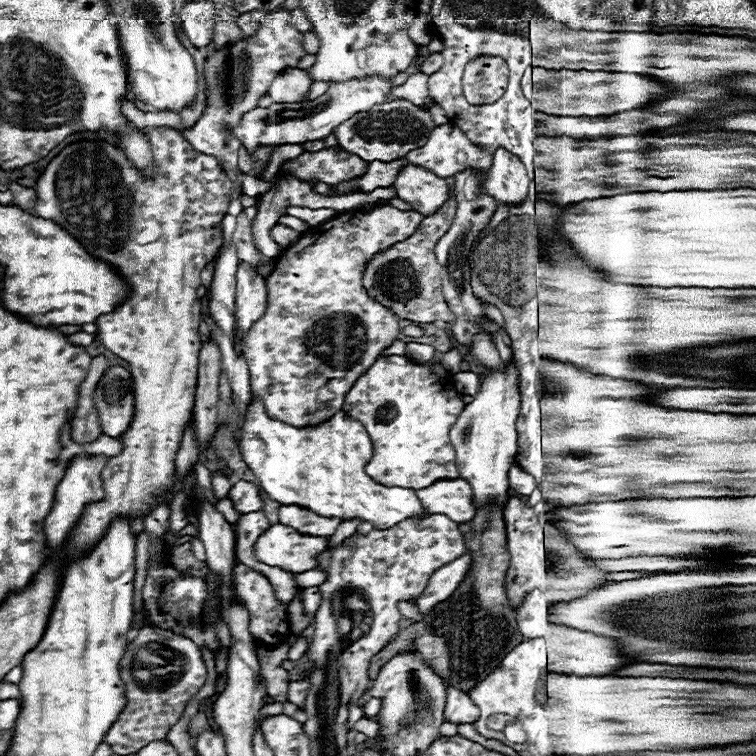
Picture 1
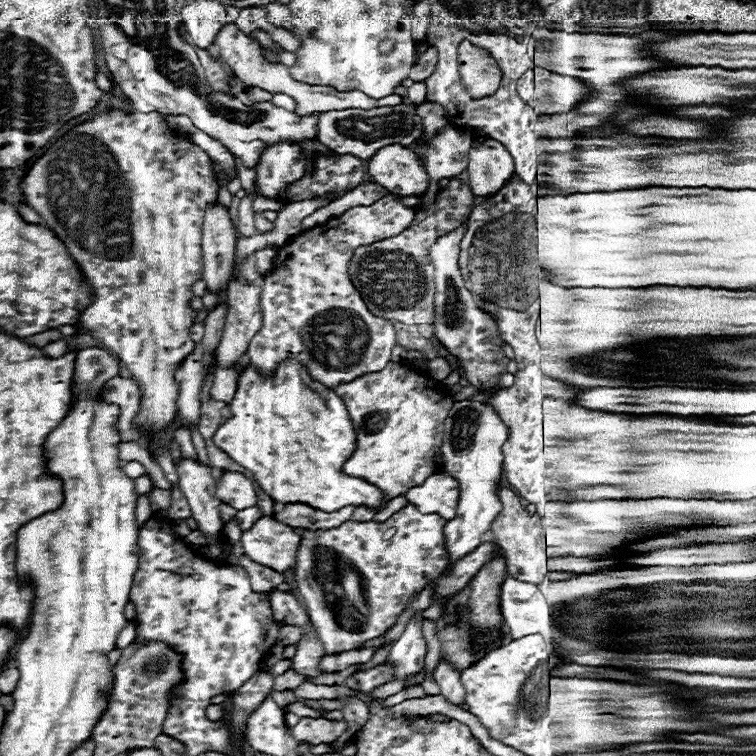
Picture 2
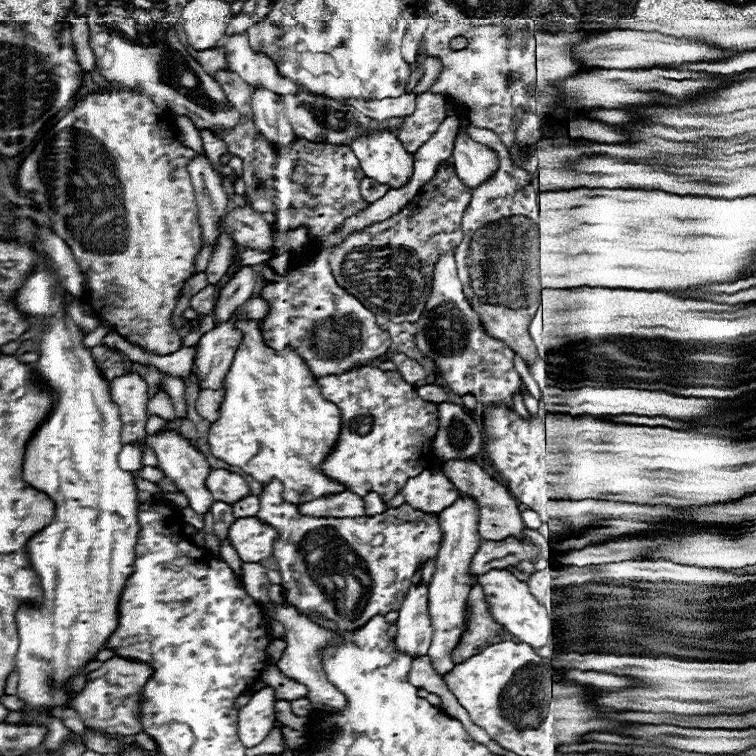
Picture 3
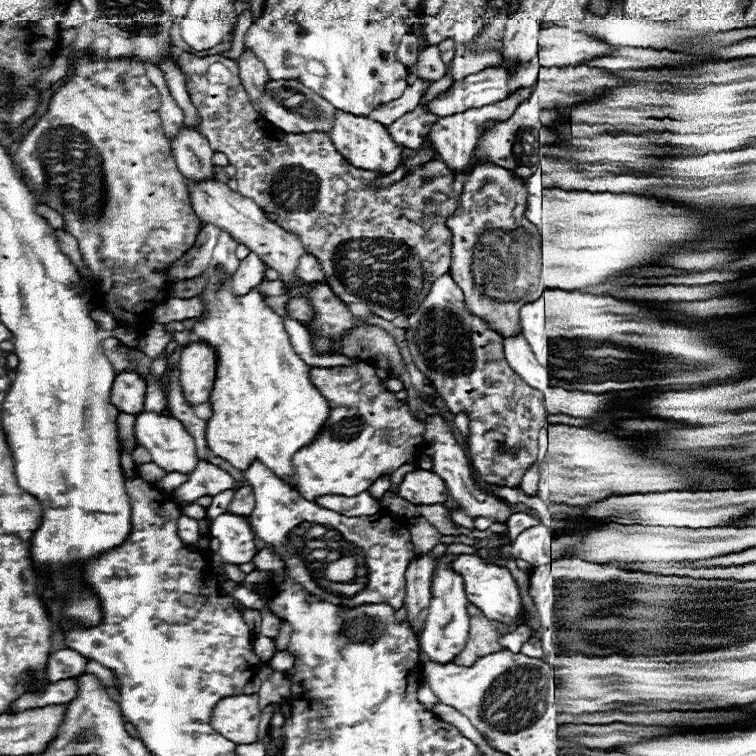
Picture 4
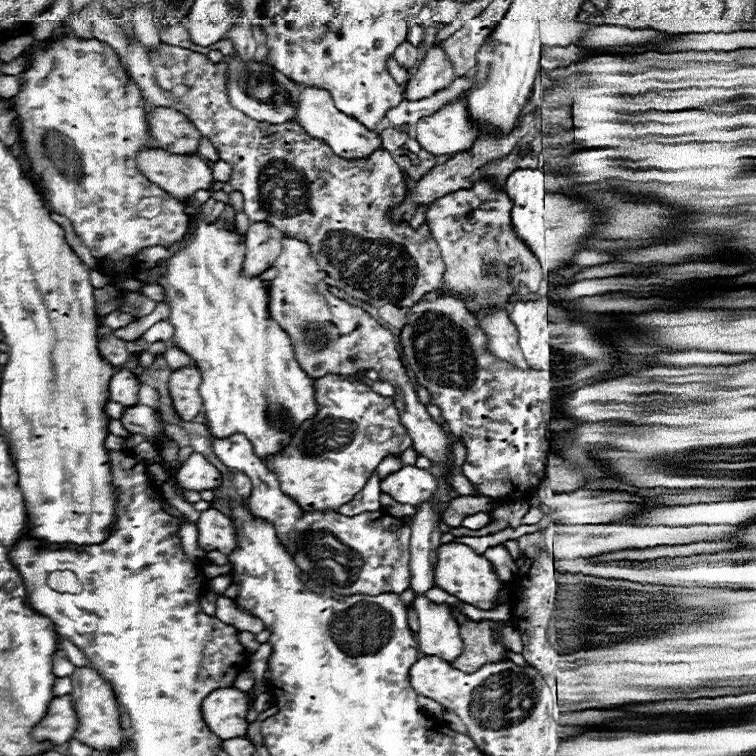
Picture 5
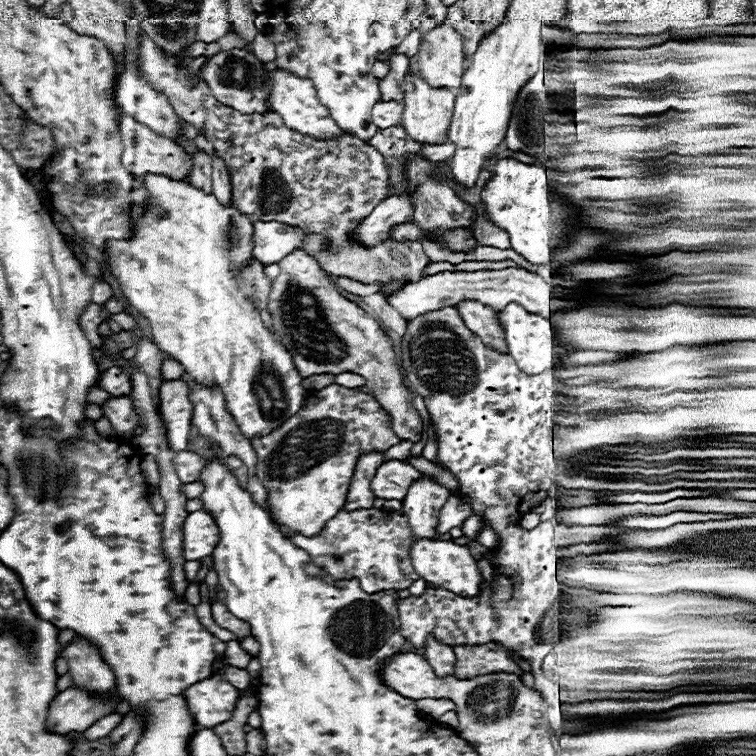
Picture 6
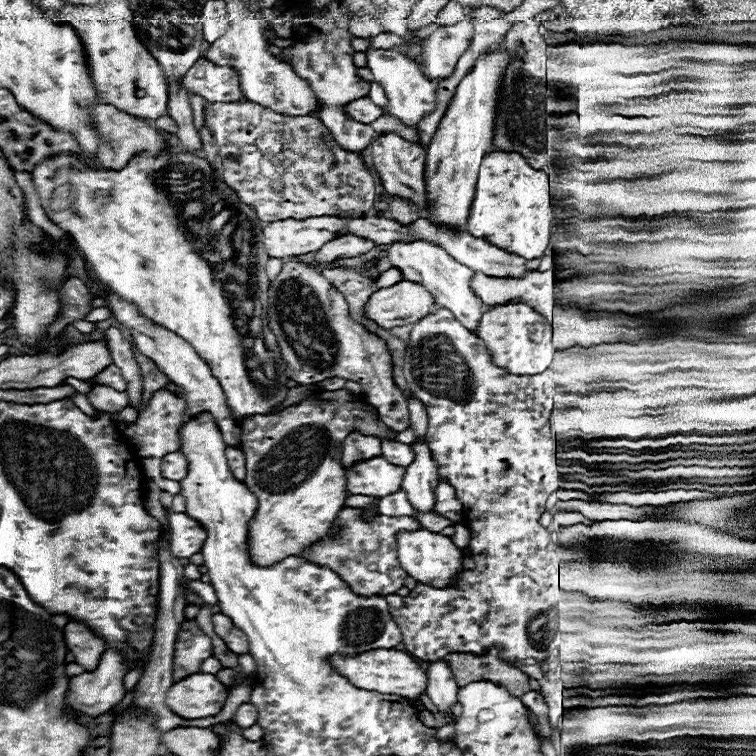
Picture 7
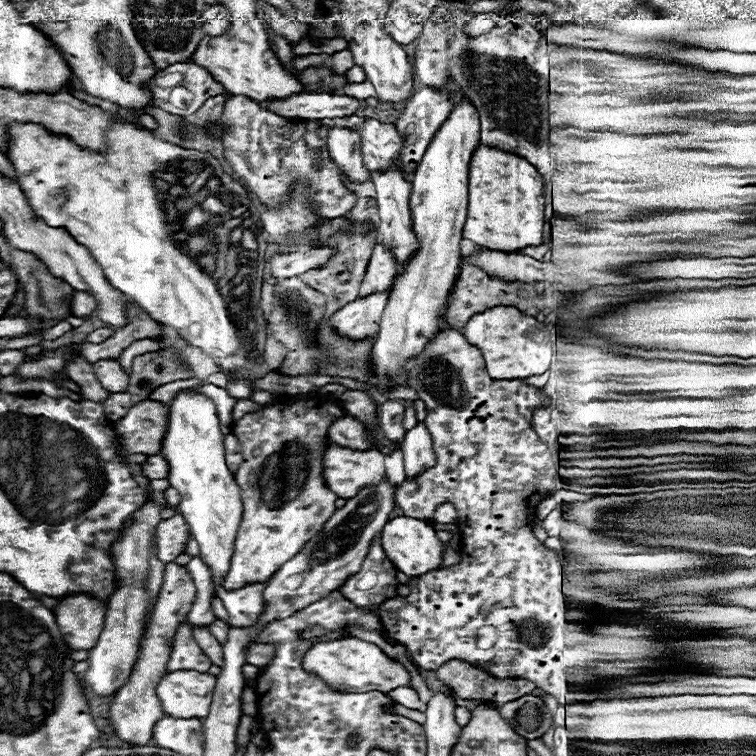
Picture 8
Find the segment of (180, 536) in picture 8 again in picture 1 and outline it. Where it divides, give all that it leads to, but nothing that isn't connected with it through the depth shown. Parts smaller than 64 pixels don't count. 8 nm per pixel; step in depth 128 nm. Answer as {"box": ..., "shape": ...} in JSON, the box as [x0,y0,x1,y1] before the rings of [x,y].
{"box":[256,526,328,572],"shape":[[[270,526],[256,542],[256,556],[264,564],[272,564],[290,572],[306,572],[318,568],[316,556],[326,550],[328,538],[308,536],[300,532],[290,534],[292,544],[286,544],[286,526]]]}

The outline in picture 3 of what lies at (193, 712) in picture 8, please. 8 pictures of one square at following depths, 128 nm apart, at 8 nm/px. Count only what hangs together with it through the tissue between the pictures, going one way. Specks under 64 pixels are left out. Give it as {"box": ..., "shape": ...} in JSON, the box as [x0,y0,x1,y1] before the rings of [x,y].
{"box":[238,686,274,748],"shape":[[[266,686],[260,692],[252,694],[252,700],[238,710],[238,738],[246,748],[258,746],[274,728],[274,688]]]}

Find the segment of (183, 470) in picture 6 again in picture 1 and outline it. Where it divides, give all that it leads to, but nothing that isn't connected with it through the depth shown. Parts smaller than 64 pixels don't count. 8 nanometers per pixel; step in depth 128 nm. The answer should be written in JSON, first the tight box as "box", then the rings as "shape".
{"box":[230,480,264,514],"shape":[[[238,480],[232,490],[230,490],[230,500],[234,502],[234,508],[240,514],[250,514],[250,512],[258,512],[264,508],[264,500],[258,494],[258,488],[252,482],[244,482]]]}

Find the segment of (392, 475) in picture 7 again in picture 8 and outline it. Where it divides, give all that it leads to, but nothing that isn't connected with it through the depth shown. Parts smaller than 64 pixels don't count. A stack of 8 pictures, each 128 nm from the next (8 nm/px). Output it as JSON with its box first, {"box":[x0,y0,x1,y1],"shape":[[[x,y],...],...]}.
{"box":[324,444,386,498],"shape":[[[330,444],[324,454],[324,476],[338,498],[352,498],[364,486],[376,486],[386,478],[384,454],[378,450],[356,452]]]}

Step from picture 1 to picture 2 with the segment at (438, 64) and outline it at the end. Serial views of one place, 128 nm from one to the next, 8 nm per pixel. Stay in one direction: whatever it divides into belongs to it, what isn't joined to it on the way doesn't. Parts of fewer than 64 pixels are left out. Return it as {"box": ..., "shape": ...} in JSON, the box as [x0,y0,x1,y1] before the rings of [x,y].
{"box":[409,46,438,82],"shape":[[[430,46],[418,60],[416,65],[412,67],[409,78],[414,82],[421,82],[426,80],[434,70],[436,70],[436,64],[438,64],[438,52]]]}

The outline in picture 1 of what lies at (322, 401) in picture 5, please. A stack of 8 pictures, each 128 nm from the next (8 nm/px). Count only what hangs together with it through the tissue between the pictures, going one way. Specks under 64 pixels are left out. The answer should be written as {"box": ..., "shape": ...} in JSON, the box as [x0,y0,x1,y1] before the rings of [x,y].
{"box":[344,356,466,490],"shape":[[[382,356],[378,358],[372,368],[356,380],[356,384],[350,388],[344,412],[362,422],[366,432],[372,438],[374,444],[374,456],[366,466],[368,476],[372,476],[376,482],[384,486],[400,486],[400,488],[412,488],[420,490],[436,480],[446,478],[460,478],[458,466],[456,466],[456,452],[450,444],[450,428],[456,424],[456,418],[464,410],[466,402],[462,400],[462,394],[454,388],[454,376],[436,360],[428,360],[424,364],[418,364],[410,360],[408,356]]]}

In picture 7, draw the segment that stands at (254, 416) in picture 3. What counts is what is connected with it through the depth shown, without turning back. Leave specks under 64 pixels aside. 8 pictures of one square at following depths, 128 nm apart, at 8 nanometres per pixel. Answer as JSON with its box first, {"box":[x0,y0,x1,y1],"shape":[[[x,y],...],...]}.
{"box":[32,152,290,420],"shape":[[[166,152],[154,160],[154,158],[142,154],[142,156],[134,156],[124,170],[114,172],[112,169],[90,170],[82,164],[80,158],[76,158],[72,154],[62,154],[62,156],[56,156],[52,160],[44,160],[44,164],[36,166],[32,176],[34,176],[34,186],[42,198],[42,206],[46,210],[46,214],[50,216],[52,222],[56,222],[60,228],[64,228],[72,234],[72,238],[78,242],[78,248],[80,248],[84,260],[90,264],[90,270],[94,272],[94,276],[102,284],[110,286],[120,298],[134,304],[140,310],[140,314],[146,316],[150,322],[158,324],[158,326],[174,332],[176,336],[184,338],[186,342],[190,342],[194,346],[194,350],[198,352],[198,356],[202,360],[206,360],[212,374],[222,384],[228,408],[238,420],[244,420],[244,418],[256,416],[256,414],[266,416],[266,414],[280,412],[280,410],[276,410],[276,406],[286,400],[286,394],[290,388],[286,386],[288,376],[284,374],[286,364],[282,360],[280,346],[276,344],[276,336],[268,326],[268,286],[270,286],[270,280],[268,280],[266,270],[264,270],[266,262],[268,262],[268,254],[264,252],[264,244],[262,244],[262,222],[256,216],[256,212],[252,212],[252,208],[248,208],[236,196],[236,192],[232,192],[222,182],[222,178],[210,168],[206,158],[200,158],[196,154]]]}

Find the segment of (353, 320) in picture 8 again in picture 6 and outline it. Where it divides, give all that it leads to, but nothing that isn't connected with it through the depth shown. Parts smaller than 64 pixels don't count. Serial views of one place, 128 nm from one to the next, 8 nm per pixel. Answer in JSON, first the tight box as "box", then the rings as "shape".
{"box":[388,268,552,320],"shape":[[[506,268],[506,270],[478,270],[478,272],[440,272],[434,276],[426,276],[420,282],[408,284],[398,294],[388,298],[388,302],[406,320],[414,320],[418,314],[424,314],[428,310],[454,306],[462,300],[478,300],[494,310],[506,308],[510,302],[516,302],[528,308],[528,312],[540,312],[542,316],[550,316],[552,290],[550,284],[546,284],[544,278],[538,274],[532,274],[524,268]]]}

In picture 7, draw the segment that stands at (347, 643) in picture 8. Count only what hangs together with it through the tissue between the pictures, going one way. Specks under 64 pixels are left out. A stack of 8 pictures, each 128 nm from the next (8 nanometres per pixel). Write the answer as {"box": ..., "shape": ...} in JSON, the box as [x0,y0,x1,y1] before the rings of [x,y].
{"box":[332,650,428,698],"shape":[[[376,650],[376,652],[364,652],[360,656],[334,656],[332,664],[352,680],[358,688],[364,690],[376,690],[380,694],[396,694],[402,698],[418,698],[428,688],[428,676],[424,668],[406,652],[402,650]]]}

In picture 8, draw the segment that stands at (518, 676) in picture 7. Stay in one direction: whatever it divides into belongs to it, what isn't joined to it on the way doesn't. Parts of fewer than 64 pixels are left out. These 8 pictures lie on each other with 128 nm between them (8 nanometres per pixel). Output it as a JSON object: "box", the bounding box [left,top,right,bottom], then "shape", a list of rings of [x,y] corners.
{"box":[436,660,534,704],"shape":[[[448,660],[436,670],[438,680],[448,686],[456,696],[470,700],[492,700],[504,704],[520,696],[532,694],[534,684],[524,678],[494,678],[486,670],[472,666],[464,660]]]}

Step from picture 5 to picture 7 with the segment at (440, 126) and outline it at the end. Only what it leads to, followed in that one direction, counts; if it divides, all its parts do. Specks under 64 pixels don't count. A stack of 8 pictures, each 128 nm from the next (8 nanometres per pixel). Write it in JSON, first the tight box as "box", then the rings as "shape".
{"box":[366,50,438,128],"shape":[[[366,50],[368,54],[368,68],[372,70],[374,74],[374,80],[382,84],[382,88],[386,90],[386,96],[388,96],[388,112],[392,116],[396,116],[402,124],[410,126],[410,128],[416,128],[418,122],[422,120],[422,116],[426,114],[432,114],[438,104],[436,104],[436,88],[438,88],[438,82],[434,80],[428,80],[418,64],[394,50]]]}

